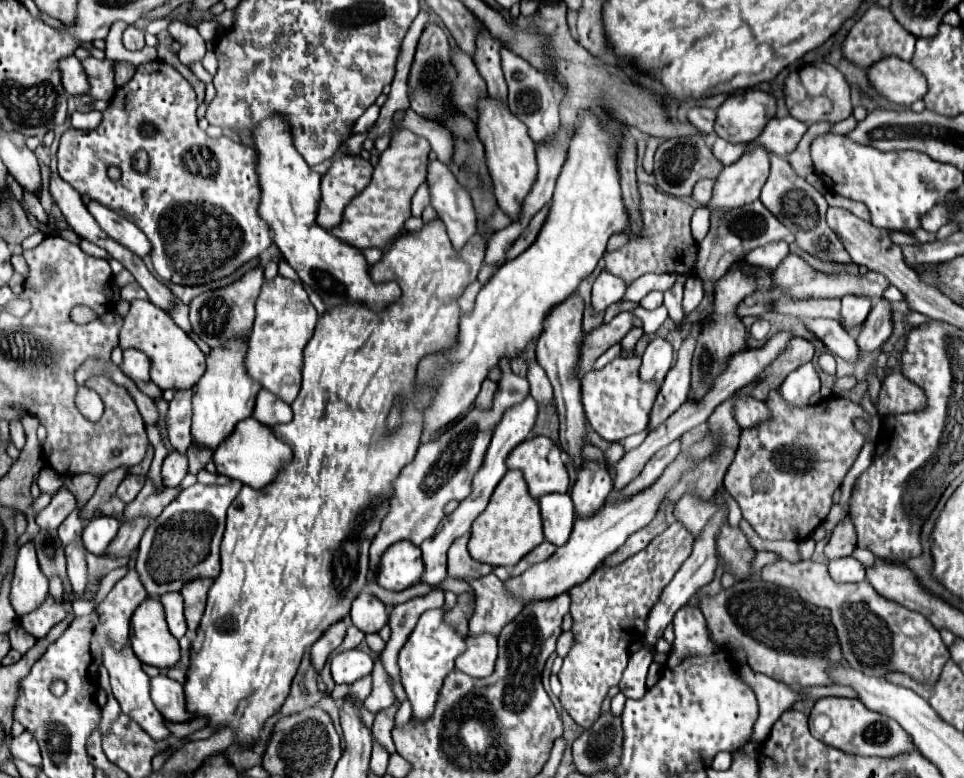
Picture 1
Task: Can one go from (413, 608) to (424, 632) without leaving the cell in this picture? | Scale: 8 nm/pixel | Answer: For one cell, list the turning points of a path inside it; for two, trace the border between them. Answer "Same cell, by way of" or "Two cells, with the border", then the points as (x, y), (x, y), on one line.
Two cells, with the border (401, 683), (401, 670), (398, 665), (398, 655), (401, 648), (409, 639), (423, 612), (445, 606)

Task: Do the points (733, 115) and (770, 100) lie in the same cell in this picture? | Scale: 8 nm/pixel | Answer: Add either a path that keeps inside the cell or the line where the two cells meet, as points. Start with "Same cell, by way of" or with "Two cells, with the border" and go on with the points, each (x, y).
Same cell, by way of (751, 102)

